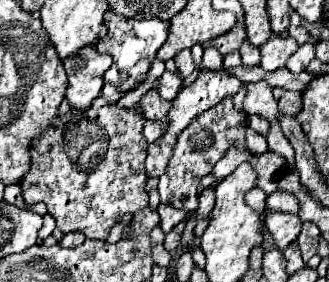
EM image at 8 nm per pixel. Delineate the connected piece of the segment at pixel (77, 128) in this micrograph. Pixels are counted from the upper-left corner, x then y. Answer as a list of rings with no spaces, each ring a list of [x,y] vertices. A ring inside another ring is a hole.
[[[96,97],[94,103],[88,109],[82,109],[78,113],[68,111],[66,115],[60,115],[46,133],[40,133],[32,141],[30,157],[32,167],[30,173],[22,179],[22,195],[28,205],[34,201],[42,201],[48,207],[48,213],[56,219],[56,227],[62,233],[80,231],[88,239],[106,239],[110,229],[122,221],[124,215],[132,215],[148,205],[148,195],[144,191],[146,185],[146,171],[144,171],[144,159],[148,143],[142,135],[144,125],[142,113],[134,109],[118,109],[110,105],[104,97]]]

